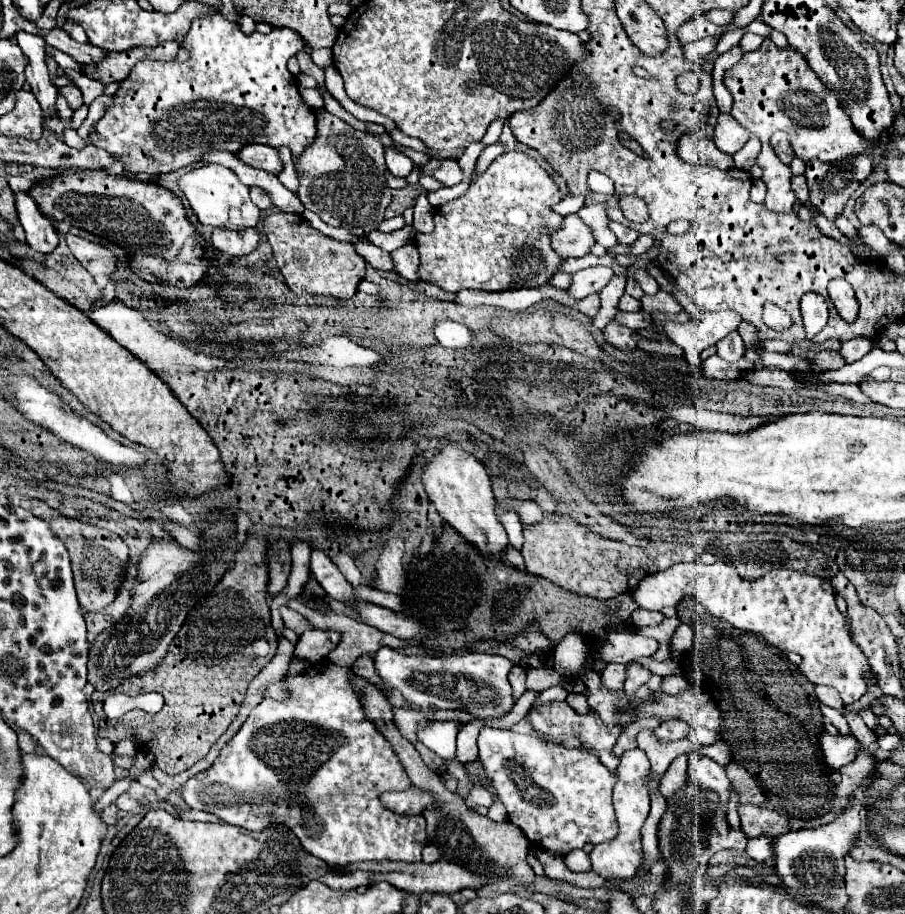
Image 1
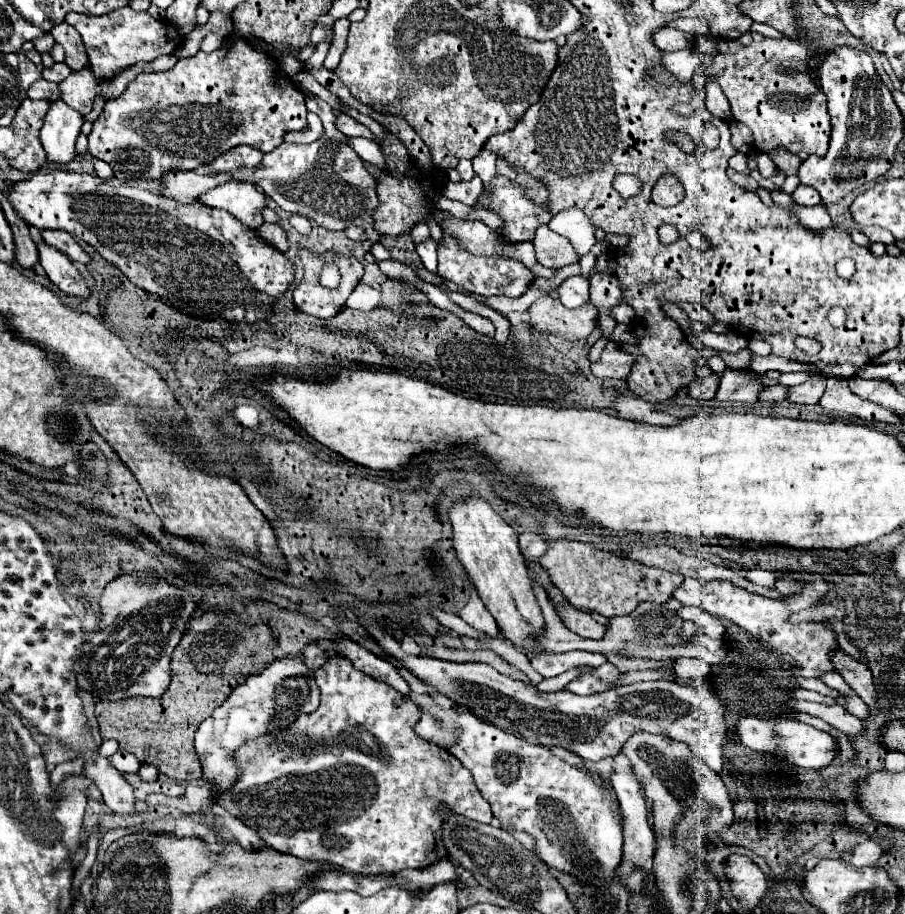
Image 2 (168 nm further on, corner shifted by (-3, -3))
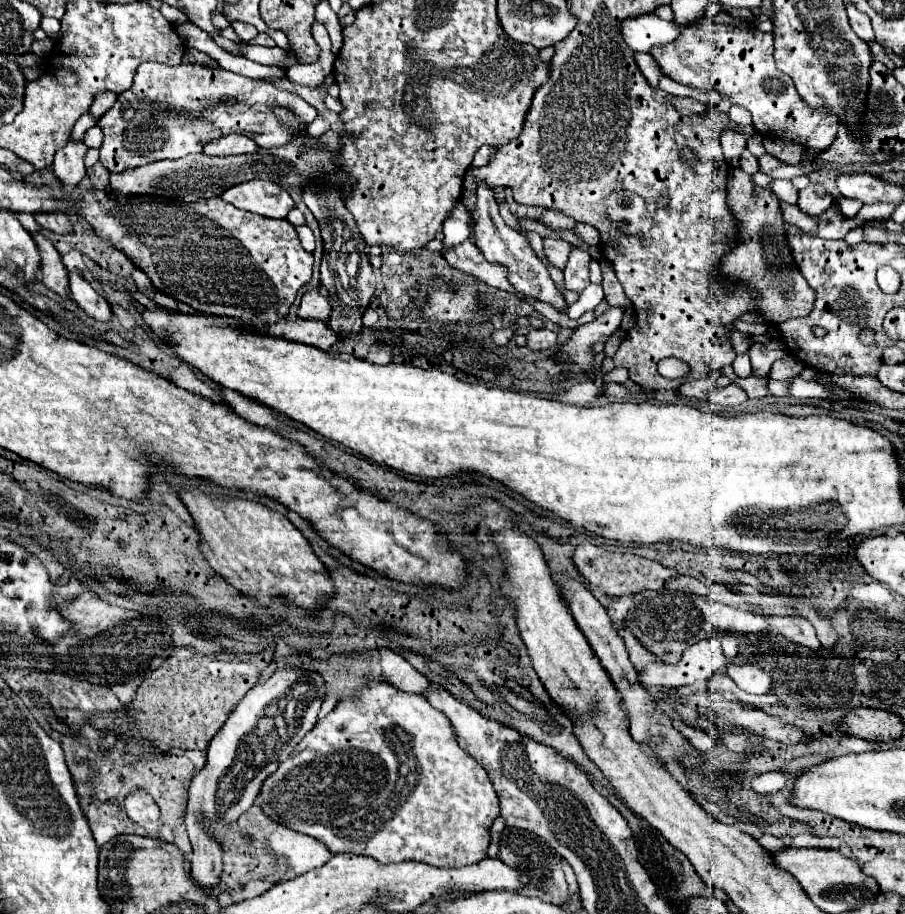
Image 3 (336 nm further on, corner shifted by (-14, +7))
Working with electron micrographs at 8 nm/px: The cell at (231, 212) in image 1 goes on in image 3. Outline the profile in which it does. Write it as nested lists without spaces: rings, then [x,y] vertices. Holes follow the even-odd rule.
[[[248,180],[236,184],[222,194],[222,200],[268,218],[286,218],[288,210],[294,206],[290,194],[270,180]]]

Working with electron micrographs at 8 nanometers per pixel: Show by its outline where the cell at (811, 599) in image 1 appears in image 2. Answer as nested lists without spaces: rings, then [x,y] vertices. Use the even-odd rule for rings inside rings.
[[[685,578],[683,584],[673,592],[673,598],[677,598],[683,606],[699,606],[711,612],[713,616],[723,616],[743,630],[747,630],[751,636],[755,636],[761,644],[777,650],[779,654],[789,654],[797,662],[797,672],[805,678],[817,678],[823,672],[833,672],[833,662],[829,658],[829,652],[837,648],[837,636],[829,628],[825,628],[821,622],[803,622],[803,624],[789,624],[789,616],[801,608],[809,606],[819,606],[821,604],[821,592],[817,592],[811,584],[803,588],[801,594],[791,596],[783,602],[763,598],[757,594],[751,594],[731,582],[721,582],[721,580],[695,580],[695,578]]]

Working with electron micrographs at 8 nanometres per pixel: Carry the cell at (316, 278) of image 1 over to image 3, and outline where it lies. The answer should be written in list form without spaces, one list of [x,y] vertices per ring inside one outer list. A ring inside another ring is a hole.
[[[322,286],[312,288],[302,296],[302,302],[300,302],[300,308],[298,308],[300,318],[328,322],[330,314],[332,314],[332,306],[330,306],[330,300],[328,300]]]

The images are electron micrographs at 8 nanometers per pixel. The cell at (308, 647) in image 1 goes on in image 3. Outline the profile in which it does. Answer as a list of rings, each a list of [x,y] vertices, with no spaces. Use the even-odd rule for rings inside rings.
[[[288,664],[268,680],[254,684],[230,712],[208,746],[206,766],[188,788],[188,810],[184,824],[192,842],[192,876],[206,886],[220,884],[222,844],[206,830],[206,824],[228,826],[236,822],[256,800],[260,782],[286,760],[300,740],[318,722],[326,686],[318,672]]]

